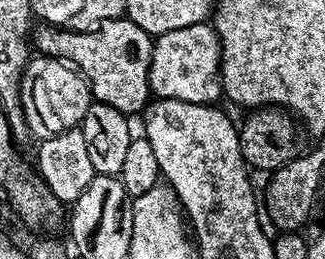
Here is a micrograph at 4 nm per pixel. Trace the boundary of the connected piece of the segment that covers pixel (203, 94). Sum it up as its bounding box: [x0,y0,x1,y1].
[149,22,222,105]

